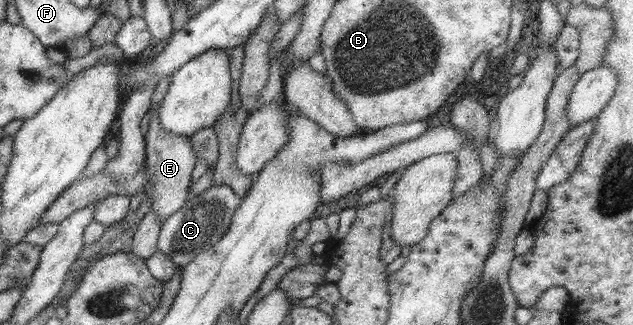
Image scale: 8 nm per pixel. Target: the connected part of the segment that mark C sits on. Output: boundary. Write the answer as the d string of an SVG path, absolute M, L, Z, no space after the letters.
M215 185L199 195L190 195L184 205L173 215L164 219L156 241L157 250L171 258L173 263L184 266L198 253L209 249L225 235L231 217L240 205L231 187Z

